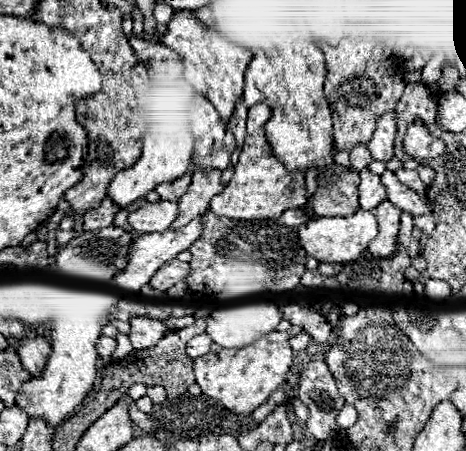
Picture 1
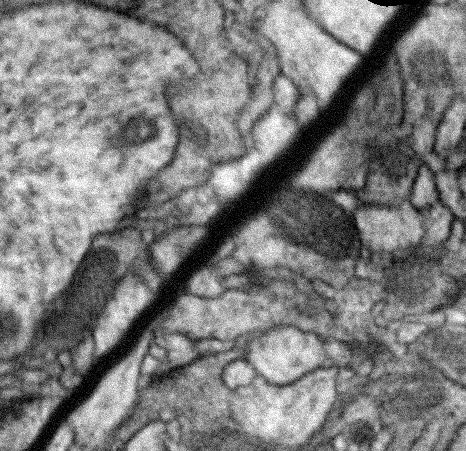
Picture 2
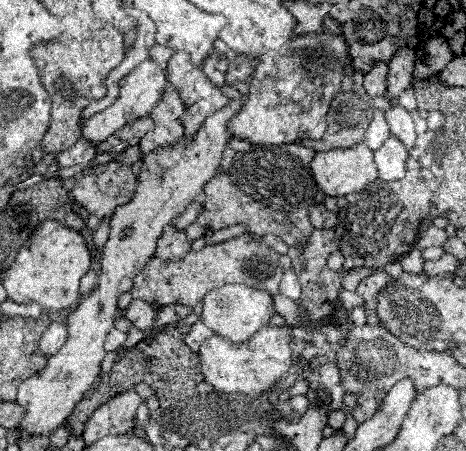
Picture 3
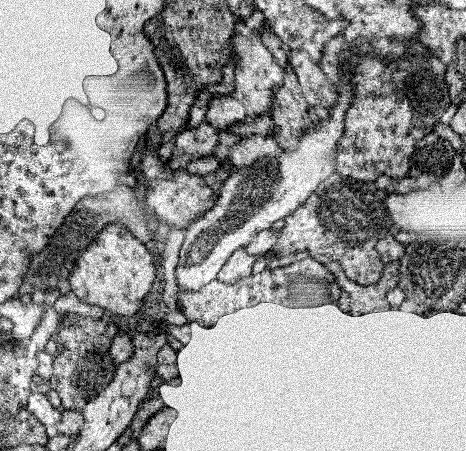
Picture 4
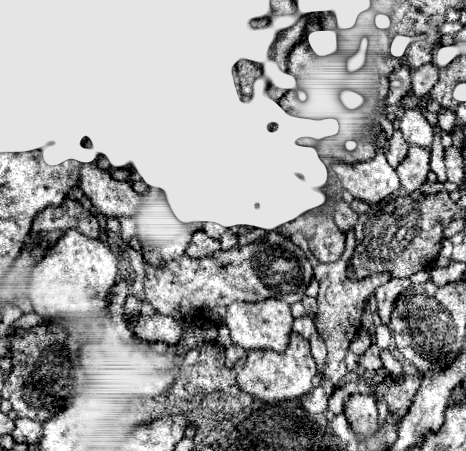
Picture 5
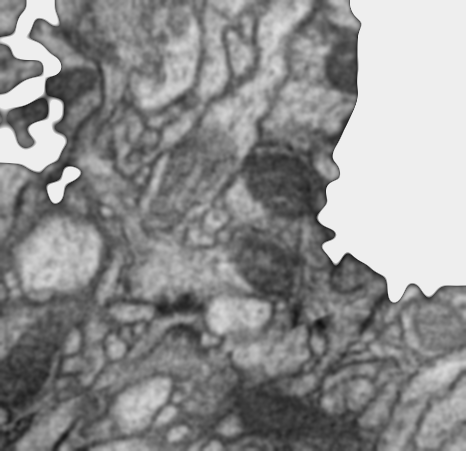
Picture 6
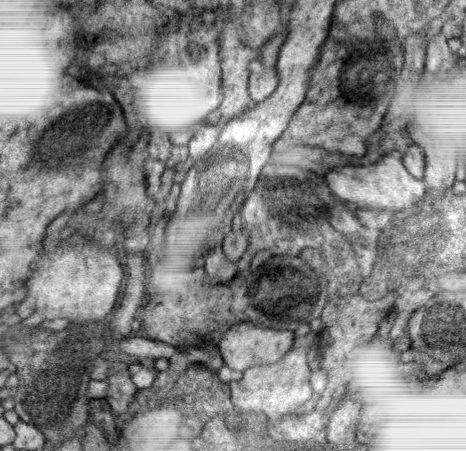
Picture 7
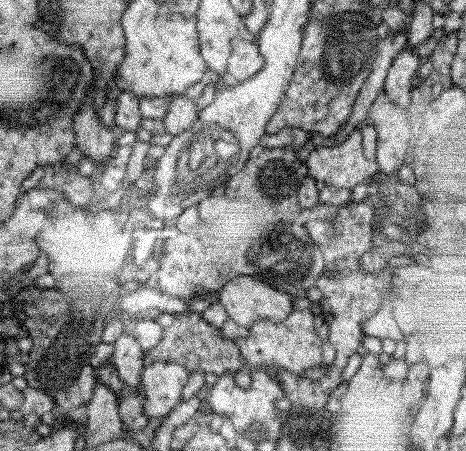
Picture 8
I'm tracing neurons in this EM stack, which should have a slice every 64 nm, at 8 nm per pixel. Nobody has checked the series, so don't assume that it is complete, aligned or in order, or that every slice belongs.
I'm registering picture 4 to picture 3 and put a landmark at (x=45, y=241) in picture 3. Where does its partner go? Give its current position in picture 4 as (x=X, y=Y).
(x=110, y=251)

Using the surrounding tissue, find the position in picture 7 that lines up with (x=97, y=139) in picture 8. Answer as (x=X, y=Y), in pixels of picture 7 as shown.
(x=130, y=172)

